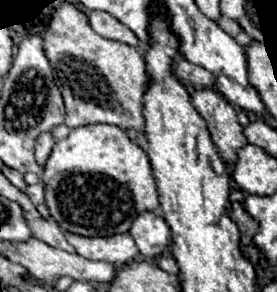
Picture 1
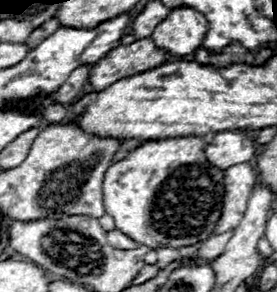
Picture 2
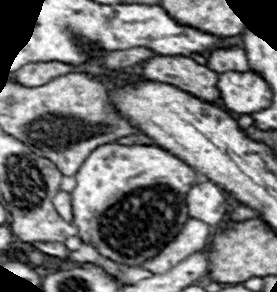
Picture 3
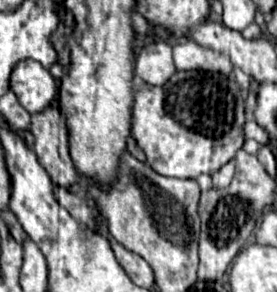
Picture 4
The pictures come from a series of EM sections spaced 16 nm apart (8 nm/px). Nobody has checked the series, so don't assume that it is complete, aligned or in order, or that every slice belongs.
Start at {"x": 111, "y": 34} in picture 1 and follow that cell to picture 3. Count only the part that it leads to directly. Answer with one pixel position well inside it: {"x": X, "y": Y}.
{"x": 36, "y": 74}

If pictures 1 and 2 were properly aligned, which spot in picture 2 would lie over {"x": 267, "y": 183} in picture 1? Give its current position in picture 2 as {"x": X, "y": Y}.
{"x": 193, "y": 22}

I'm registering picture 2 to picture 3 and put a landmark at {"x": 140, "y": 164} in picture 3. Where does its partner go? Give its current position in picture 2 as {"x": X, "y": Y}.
{"x": 146, "y": 166}

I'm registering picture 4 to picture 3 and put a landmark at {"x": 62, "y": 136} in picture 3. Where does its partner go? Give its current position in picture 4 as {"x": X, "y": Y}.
{"x": 170, "y": 210}

